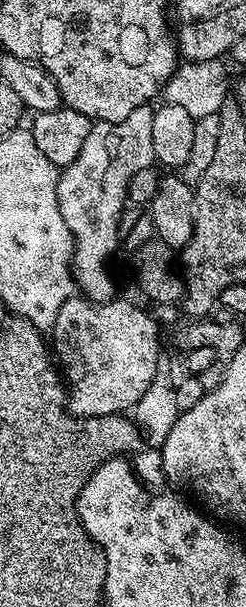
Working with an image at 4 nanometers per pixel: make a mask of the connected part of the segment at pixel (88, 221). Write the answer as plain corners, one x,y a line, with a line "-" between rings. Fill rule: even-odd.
141,105
136,107
136,111
132,111
132,115
128,115
128,119
120,119
120,123
108,123
100,121
91,124
88,131
88,139
84,139
84,147
80,147
80,155
76,155
76,159
72,159
70,165
65,166
58,174
58,206
60,207
60,215
64,217
64,223
68,225
68,231
74,237
74,259
72,262
72,272
77,285
83,294
92,302
107,302
115,296
114,281
110,278
110,269
106,264
110,261
110,256
114,253
114,248
119,248
118,225
122,222
122,214
127,208
126,192
128,191
128,183
132,179
132,175
136,175
136,171
141,169
149,169
155,164
154,152
152,151
152,119
154,118
154,109
150,105

